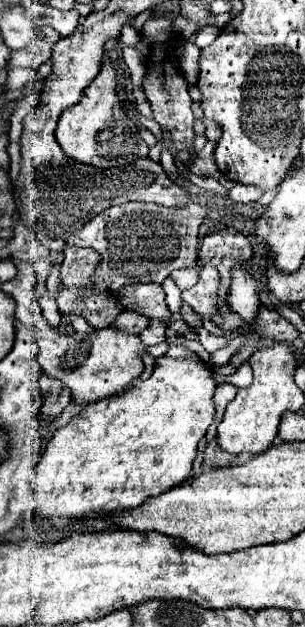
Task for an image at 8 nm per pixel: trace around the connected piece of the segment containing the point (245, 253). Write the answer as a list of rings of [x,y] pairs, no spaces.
[[[226,229],[224,233],[214,233],[202,239],[198,257],[216,267],[220,273],[220,283],[224,277],[224,291],[228,289],[230,281],[230,267],[236,261],[250,261],[252,259],[252,249],[250,249],[250,239],[244,237],[242,233],[234,229]]]

